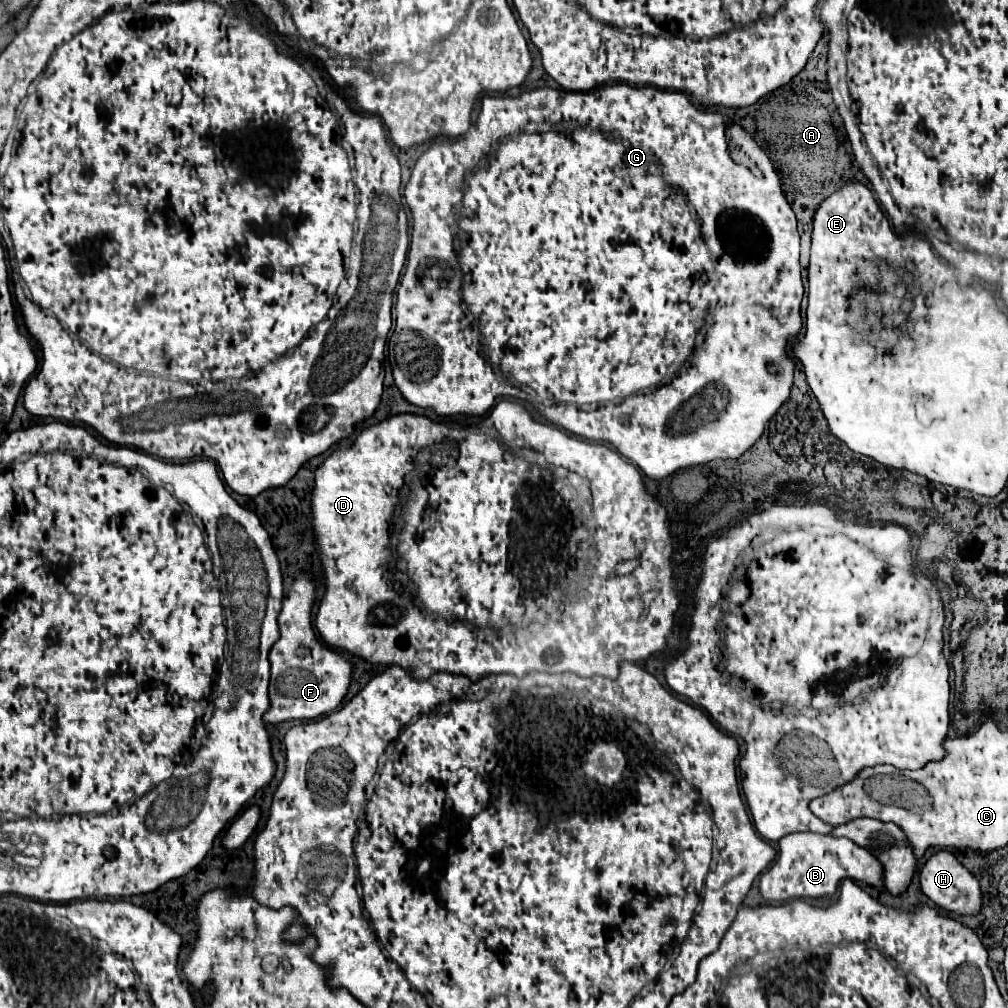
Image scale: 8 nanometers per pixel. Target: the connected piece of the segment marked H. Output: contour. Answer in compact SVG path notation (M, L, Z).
M939 850L927 858L927 862L919 870L921 890L941 908L955 914L975 914L981 908L981 890L979 880L949 852Z

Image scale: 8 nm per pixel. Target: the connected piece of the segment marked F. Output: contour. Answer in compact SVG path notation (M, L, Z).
M297 576L291 590L283 600L283 610L279 614L281 636L269 652L271 662L271 684L269 700L271 708L265 712L263 720L277 724L285 720L313 720L331 710L335 710L347 688L351 684L351 662L323 646L311 626L311 604L315 600L313 582L309 576Z

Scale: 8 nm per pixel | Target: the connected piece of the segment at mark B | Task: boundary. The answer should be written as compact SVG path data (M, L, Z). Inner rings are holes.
M793 832L779 840L779 856L775 864L761 876L759 890L765 900L793 900L801 896L821 898L833 894L843 878L873 884L883 888L881 864L865 848L859 848L847 838L833 838L809 832Z

